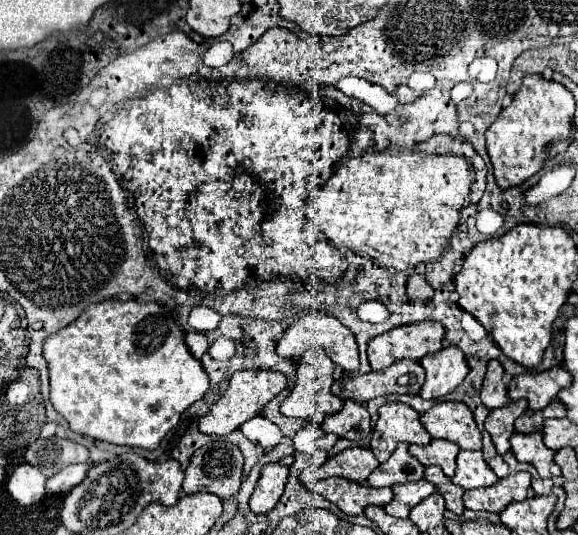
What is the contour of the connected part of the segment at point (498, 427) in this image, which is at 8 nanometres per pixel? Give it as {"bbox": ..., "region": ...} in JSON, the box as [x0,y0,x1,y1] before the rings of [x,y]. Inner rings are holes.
{"bbox":[485,402,525,454],"region":[[[509,402],[501,408],[495,408],[485,418],[485,430],[491,434],[491,440],[499,454],[505,454],[509,450],[509,438],[513,436],[515,420],[523,414],[525,406],[519,402]]]}

